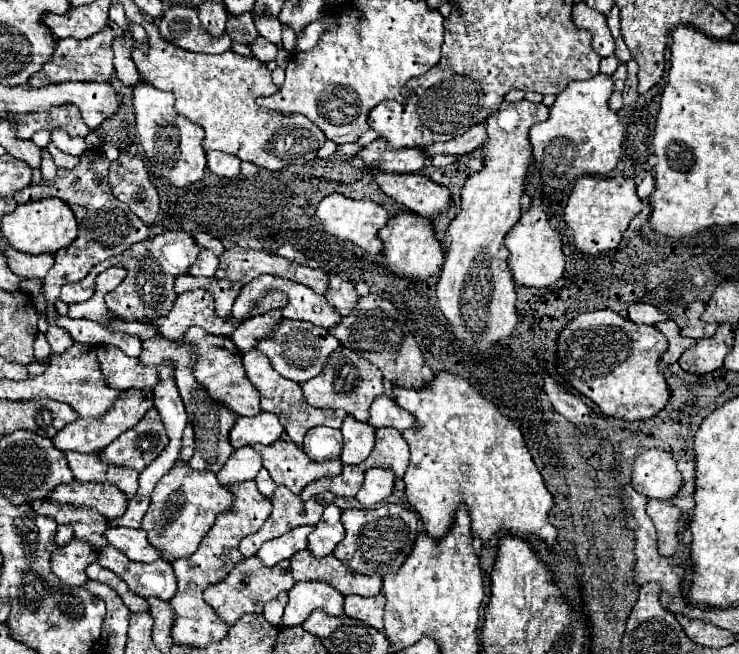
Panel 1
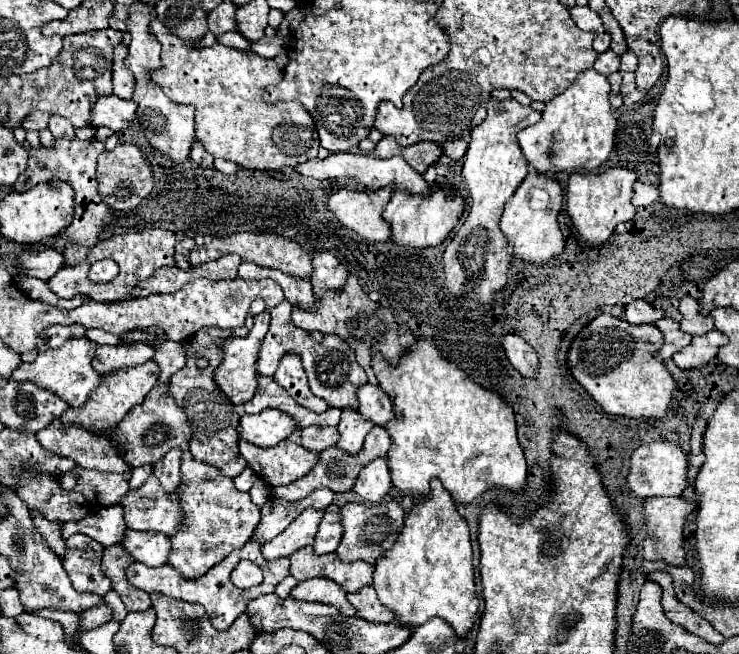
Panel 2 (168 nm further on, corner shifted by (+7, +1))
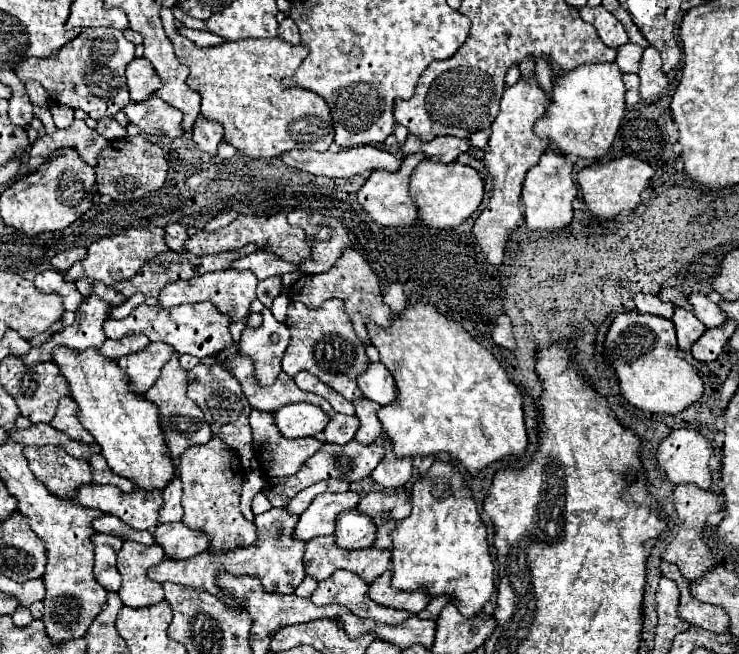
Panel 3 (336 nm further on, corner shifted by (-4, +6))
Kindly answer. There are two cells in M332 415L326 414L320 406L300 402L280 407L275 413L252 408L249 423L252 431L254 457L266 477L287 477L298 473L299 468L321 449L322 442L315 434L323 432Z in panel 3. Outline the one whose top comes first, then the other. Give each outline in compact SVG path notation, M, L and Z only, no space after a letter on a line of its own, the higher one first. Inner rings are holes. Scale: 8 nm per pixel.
M300 402L280 407L280 410L274 413L274 418L276 429L280 431L280 434L283 434L284 438L295 439L315 437L318 432L323 432L328 421L331 421L332 415L326 414L320 406Z
M252 408L252 412L249 415L249 423L251 425L252 431L252 443L254 448L254 457L260 464L260 470L263 471L266 477L276 478L276 477L287 477L292 476L292 474L298 473L299 468L305 464L307 459L311 459L314 454L321 449L322 442L320 442L315 437L308 438L284 438L283 434L276 429L274 413L267 412L263 410L258 410Z

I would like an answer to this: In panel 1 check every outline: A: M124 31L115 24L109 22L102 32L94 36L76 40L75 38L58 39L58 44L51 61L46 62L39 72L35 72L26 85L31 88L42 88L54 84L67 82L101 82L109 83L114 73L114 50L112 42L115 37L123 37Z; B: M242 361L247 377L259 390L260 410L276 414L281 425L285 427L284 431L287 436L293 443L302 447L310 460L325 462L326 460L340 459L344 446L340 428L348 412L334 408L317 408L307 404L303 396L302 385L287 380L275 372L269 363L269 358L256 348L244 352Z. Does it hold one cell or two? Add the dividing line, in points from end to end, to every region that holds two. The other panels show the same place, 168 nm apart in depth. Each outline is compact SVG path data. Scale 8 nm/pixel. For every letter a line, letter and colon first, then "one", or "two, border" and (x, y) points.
A: one
B: two, border (339, 429), (331, 428), (327, 425), (312, 427), (304, 435), (301, 445)

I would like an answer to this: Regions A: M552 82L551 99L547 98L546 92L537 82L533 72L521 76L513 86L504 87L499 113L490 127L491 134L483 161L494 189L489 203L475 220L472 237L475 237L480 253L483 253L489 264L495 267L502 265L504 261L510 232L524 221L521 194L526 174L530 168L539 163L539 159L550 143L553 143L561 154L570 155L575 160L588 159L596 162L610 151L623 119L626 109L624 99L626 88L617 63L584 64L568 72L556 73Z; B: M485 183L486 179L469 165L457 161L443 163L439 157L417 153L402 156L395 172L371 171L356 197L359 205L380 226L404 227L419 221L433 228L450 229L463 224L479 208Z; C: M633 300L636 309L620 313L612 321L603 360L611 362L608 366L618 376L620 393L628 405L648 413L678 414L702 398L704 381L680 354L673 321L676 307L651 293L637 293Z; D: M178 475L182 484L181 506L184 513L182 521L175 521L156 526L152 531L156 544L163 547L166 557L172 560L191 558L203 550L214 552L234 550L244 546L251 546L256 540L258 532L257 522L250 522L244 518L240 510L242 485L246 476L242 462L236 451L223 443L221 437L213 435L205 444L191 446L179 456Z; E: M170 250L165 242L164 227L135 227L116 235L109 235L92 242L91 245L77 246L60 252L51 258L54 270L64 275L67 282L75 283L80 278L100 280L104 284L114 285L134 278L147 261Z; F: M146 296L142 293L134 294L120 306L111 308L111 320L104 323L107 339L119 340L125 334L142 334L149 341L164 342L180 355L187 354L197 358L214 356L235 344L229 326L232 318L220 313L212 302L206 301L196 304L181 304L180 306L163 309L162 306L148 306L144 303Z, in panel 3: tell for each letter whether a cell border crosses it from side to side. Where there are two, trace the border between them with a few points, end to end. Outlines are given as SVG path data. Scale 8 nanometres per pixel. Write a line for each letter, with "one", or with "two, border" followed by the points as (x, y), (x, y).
A: two, border (550, 99), (547, 102), (547, 109), (544, 114), (533, 126), (534, 131), (549, 143)
B: two, border (425, 156), (413, 170), (408, 185), (409, 195), (417, 208), (418, 220)
C: two, border (635, 310), (654, 315), (672, 319)
D: two, border (182, 520), (187, 526), (200, 530), (209, 537), (209, 548)
E: two, border (88, 247), (86, 256), (77, 261), (63, 274)
F: two, border (143, 303), (140, 303), (126, 316), (111, 320)

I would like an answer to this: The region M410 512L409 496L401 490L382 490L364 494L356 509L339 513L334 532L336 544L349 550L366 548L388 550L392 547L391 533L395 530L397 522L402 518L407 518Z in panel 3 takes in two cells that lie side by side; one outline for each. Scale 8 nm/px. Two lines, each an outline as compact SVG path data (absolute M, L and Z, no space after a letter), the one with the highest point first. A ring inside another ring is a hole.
M382 490L364 494L356 509L370 516L375 524L374 548L388 550L392 547L391 533L399 520L409 516L411 504L409 496L401 490Z
M351 509L339 513L336 519L336 544L346 549L374 548L376 527L370 516Z

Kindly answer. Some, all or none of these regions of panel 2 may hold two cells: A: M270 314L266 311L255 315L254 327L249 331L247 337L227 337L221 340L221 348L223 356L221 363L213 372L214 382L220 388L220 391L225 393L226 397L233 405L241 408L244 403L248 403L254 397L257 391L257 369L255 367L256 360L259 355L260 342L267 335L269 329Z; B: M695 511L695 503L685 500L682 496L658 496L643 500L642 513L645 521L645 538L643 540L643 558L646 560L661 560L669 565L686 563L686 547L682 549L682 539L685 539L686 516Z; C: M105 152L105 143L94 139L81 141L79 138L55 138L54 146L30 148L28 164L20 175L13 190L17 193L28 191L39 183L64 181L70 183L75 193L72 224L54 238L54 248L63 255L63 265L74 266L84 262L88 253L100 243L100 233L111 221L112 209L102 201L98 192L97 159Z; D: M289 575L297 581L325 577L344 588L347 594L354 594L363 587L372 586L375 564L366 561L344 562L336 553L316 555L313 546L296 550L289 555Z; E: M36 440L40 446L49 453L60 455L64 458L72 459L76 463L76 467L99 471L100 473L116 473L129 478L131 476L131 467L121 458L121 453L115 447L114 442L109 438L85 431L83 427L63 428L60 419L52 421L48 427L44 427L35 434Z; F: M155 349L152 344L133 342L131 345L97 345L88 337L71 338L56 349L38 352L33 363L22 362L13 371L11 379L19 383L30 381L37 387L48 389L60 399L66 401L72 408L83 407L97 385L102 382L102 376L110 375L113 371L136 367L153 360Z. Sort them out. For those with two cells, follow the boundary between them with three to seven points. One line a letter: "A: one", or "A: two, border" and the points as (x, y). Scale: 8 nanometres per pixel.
A: one
B: one
C: one
D: one
E: one
F: two, border (98, 345), (95, 348), (90, 363), (101, 376)

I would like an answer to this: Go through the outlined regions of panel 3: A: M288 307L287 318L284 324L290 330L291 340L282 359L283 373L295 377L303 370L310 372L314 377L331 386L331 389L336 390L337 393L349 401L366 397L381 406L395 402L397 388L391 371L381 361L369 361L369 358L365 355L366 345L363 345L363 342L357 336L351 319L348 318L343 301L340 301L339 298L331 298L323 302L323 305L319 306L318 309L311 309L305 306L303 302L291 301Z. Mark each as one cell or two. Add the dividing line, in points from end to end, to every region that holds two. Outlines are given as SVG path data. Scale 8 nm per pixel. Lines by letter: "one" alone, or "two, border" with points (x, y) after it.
A: two, border (369, 361), (365, 369), (356, 378), (356, 383), (363, 396)

